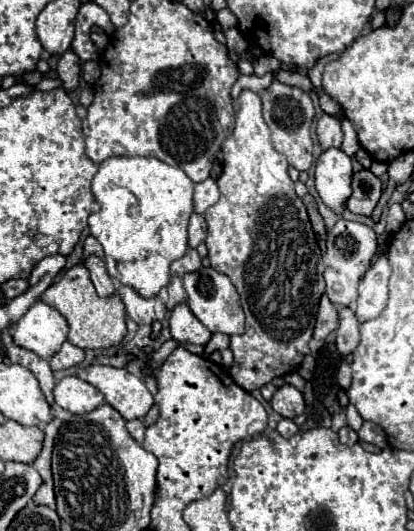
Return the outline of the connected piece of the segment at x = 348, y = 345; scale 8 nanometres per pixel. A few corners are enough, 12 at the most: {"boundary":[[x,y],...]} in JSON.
{"boundary":[[351,307],[341,311],[337,349],[343,357],[359,345],[359,321]]}

